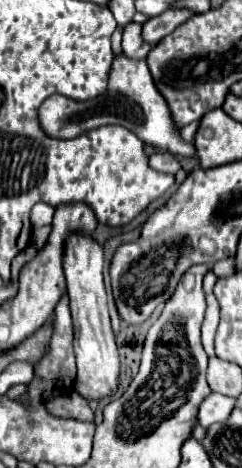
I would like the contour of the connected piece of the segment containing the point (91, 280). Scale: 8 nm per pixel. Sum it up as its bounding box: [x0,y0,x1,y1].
[64,235,120,401]

